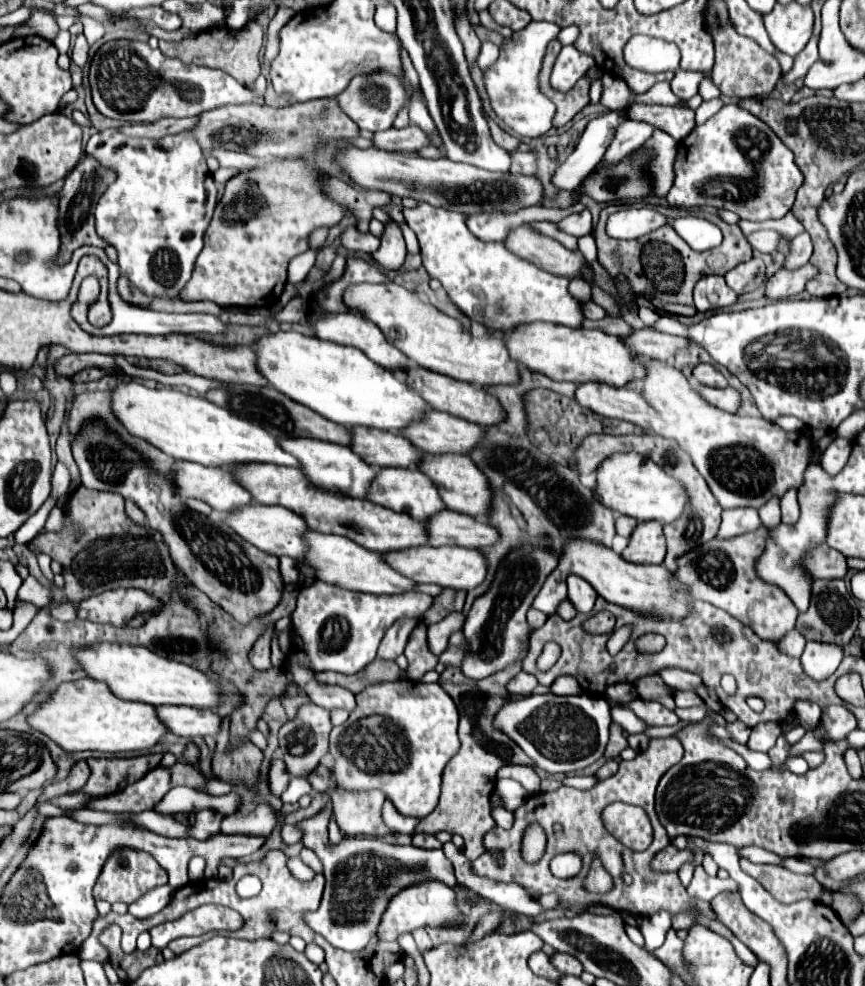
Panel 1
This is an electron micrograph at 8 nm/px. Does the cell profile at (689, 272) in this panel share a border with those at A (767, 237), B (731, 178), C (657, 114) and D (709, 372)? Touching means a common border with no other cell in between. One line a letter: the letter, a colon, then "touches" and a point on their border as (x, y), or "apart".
A: touches (749, 243)
B: touches (688, 208)
C: apart
D: apart

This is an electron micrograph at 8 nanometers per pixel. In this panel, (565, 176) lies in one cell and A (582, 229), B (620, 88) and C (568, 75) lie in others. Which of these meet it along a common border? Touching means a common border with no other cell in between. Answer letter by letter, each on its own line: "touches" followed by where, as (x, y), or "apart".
A: apart
B: touches (615, 109)
C: apart

